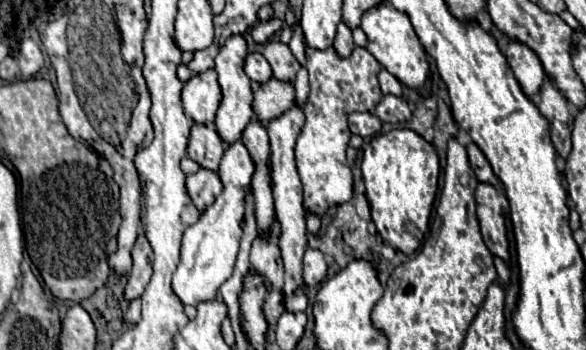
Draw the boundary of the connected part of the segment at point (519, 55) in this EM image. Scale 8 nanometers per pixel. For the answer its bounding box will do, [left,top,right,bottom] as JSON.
[506,41,544,97]

